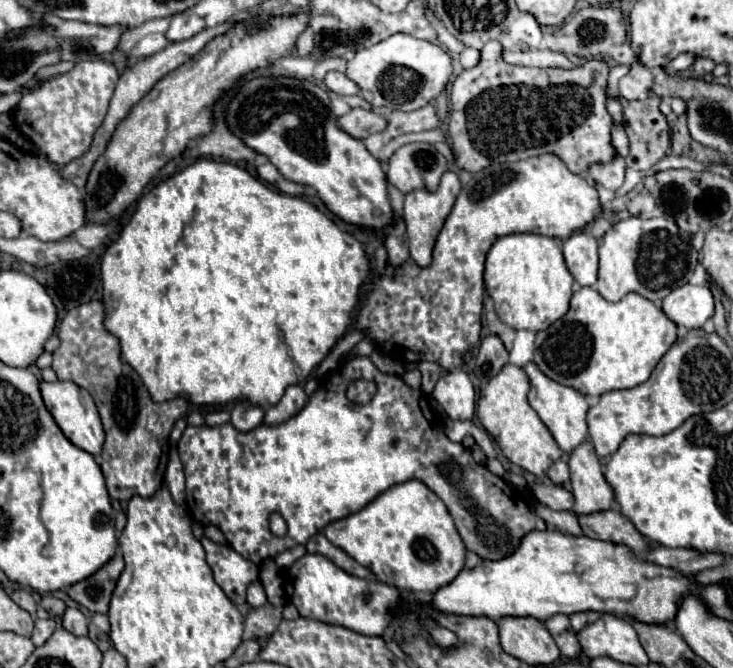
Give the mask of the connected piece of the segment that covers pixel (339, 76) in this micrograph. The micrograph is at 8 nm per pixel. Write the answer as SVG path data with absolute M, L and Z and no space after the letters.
M329 72L325 76L325 84L329 90L341 94L341 96L353 96L353 94L361 94L361 88L351 80L347 78L343 72Z

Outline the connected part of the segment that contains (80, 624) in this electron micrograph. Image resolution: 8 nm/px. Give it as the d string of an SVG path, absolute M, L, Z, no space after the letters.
M67 608L63 614L63 628L75 636L87 636L87 618L79 608Z

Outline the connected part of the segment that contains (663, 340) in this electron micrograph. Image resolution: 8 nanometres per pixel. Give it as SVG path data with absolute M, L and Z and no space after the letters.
M581 288L573 294L569 312L537 334L533 362L555 382L571 386L585 396L601 396L609 390L643 384L675 340L675 322L651 300L627 294L613 304L597 290Z

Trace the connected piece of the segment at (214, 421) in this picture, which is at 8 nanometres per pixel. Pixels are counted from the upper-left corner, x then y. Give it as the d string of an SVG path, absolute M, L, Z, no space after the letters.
M211 410L211 412L207 412L207 416L205 416L205 424L207 426L217 426L219 422L227 422L229 420L229 410Z

